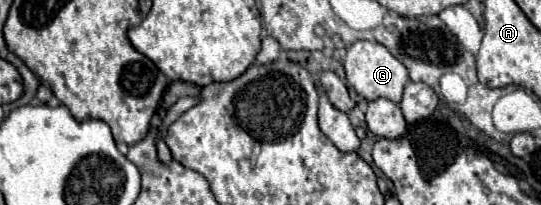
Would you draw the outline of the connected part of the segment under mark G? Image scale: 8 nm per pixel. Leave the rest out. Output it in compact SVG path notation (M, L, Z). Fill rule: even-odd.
M359 40L347 48L347 56L343 60L345 72L347 72L347 82L355 88L355 92L365 98L365 100L377 100L377 98L387 98L395 104L401 102L403 88L409 82L409 72L407 68L379 42L369 42L369 40Z

